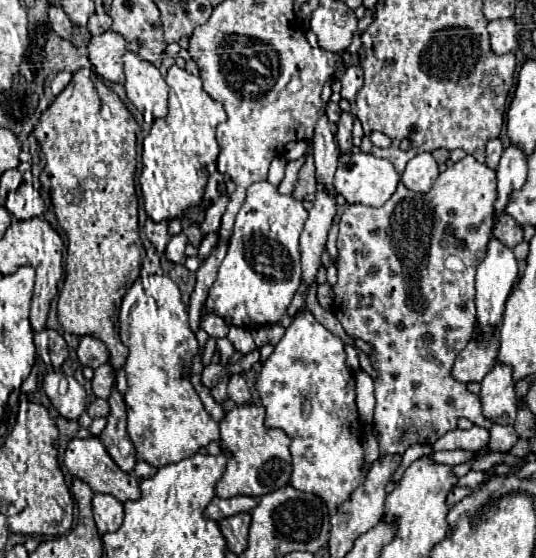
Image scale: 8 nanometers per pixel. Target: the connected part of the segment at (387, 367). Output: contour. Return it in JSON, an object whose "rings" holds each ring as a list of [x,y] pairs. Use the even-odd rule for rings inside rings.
{"rings":[[[467,155],[439,173],[429,193],[415,193],[399,183],[383,207],[349,205],[341,215],[337,235],[339,281],[333,287],[333,313],[351,337],[369,341],[375,347],[371,361],[379,373],[375,379],[375,431],[379,433],[381,455],[401,455],[415,443],[435,443],[441,435],[457,427],[455,421],[459,417],[467,417],[471,423],[491,429],[491,421],[481,413],[479,397],[451,377],[451,365],[473,337],[475,271],[487,255],[495,199],[495,171]]]}

